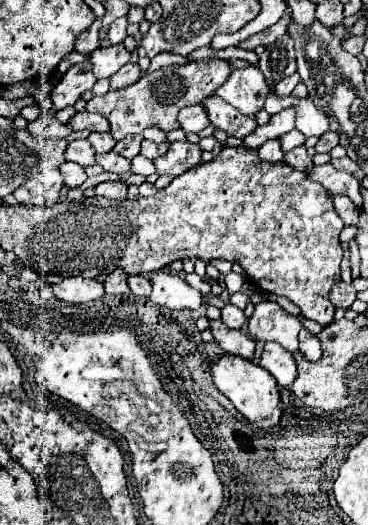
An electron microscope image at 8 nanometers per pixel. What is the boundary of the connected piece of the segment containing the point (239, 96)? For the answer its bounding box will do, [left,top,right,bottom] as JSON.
[215,66,271,116]

